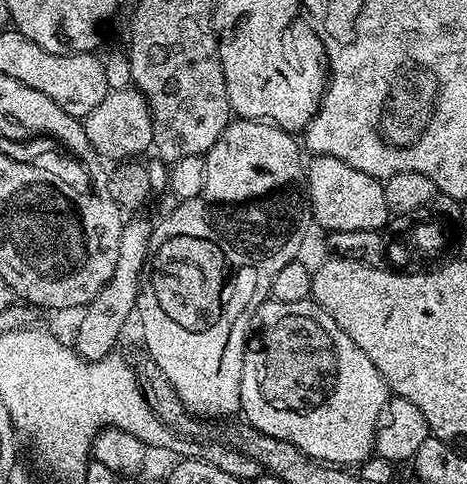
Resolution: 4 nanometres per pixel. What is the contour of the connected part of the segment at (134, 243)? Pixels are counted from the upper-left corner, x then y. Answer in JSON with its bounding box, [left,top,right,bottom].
[72,219,152,363]

